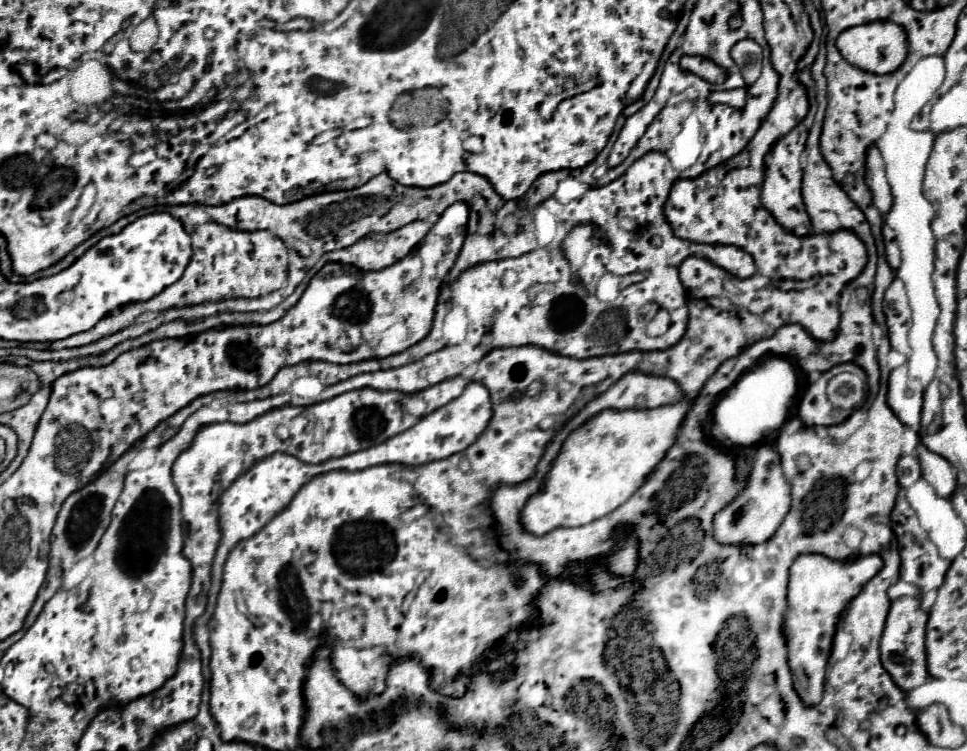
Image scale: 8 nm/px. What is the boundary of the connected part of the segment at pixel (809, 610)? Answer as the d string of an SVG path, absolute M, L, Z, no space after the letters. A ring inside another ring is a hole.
M803 554L791 566L787 602L789 612L783 626L787 641L788 664L793 674L793 688L805 706L817 706L823 696L827 658L835 638L841 614L863 586L881 570L879 556L869 554L851 562L835 562L821 554Z

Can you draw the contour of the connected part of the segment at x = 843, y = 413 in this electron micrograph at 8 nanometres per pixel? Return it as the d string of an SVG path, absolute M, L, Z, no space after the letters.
M841 364L841 366L835 366L827 372L823 372L819 376L819 380L807 388L807 392L803 394L803 398L799 402L799 418L801 418L803 426L807 426L807 428L833 426L851 416L853 410L841 410L841 408L831 406L831 402L827 400L827 394L825 394L827 382L841 372L853 372L859 378L865 378L865 372L853 364Z

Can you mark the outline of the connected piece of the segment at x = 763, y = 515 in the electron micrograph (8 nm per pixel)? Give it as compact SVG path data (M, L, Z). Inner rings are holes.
M761 446L755 456L755 468L749 474L745 490L713 518L713 538L721 546L755 546L767 542L783 522L791 506L791 486L783 476L779 454L771 446Z

